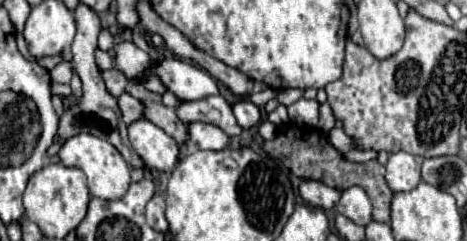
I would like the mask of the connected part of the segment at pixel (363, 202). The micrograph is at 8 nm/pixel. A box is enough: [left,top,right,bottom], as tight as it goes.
[338,187,372,225]

